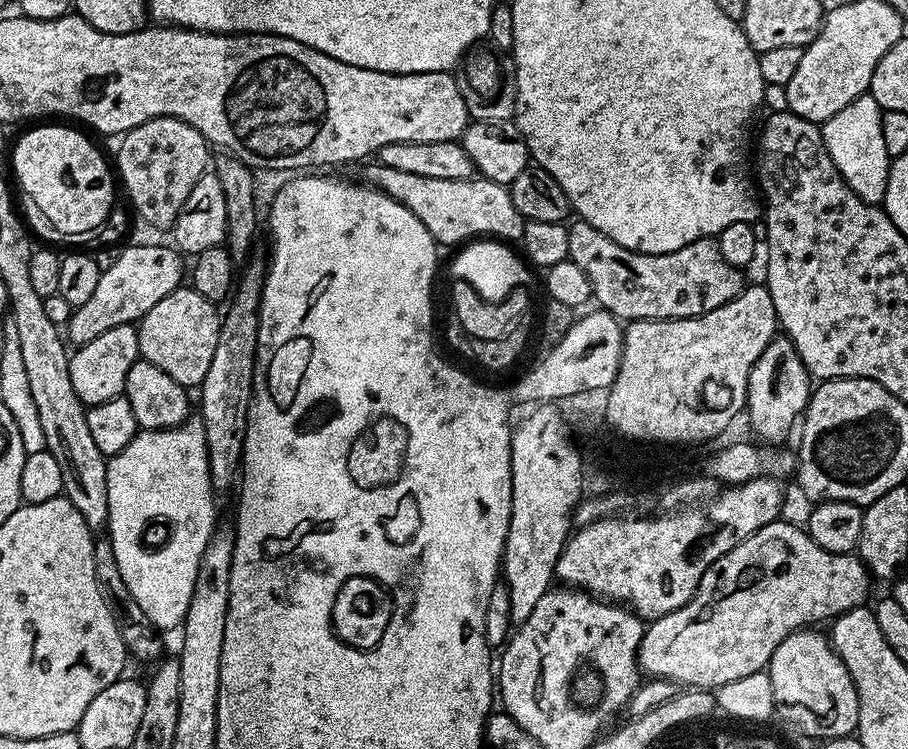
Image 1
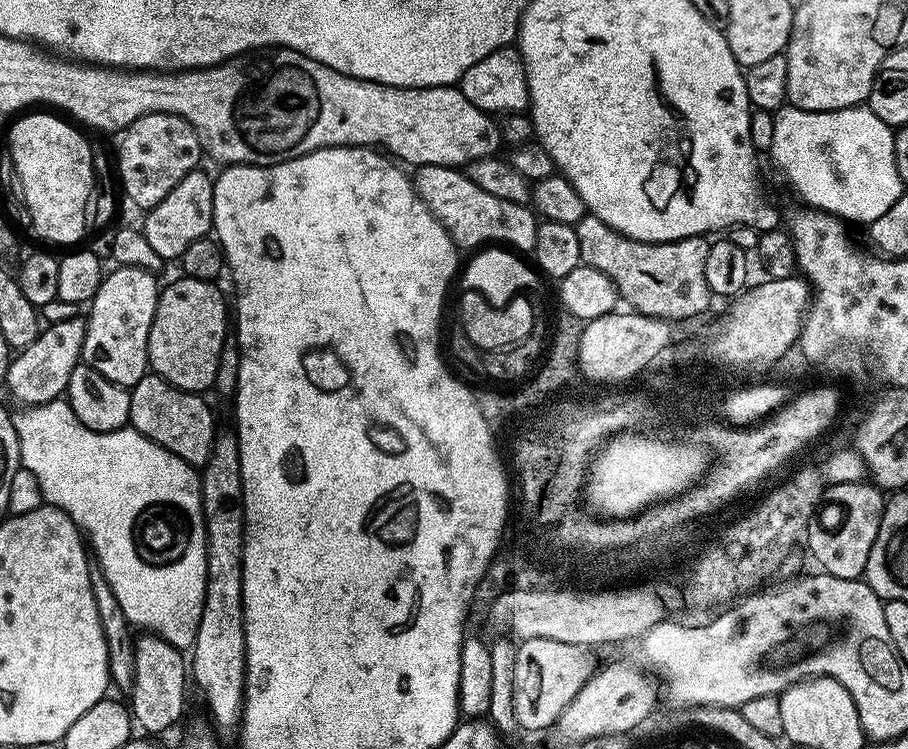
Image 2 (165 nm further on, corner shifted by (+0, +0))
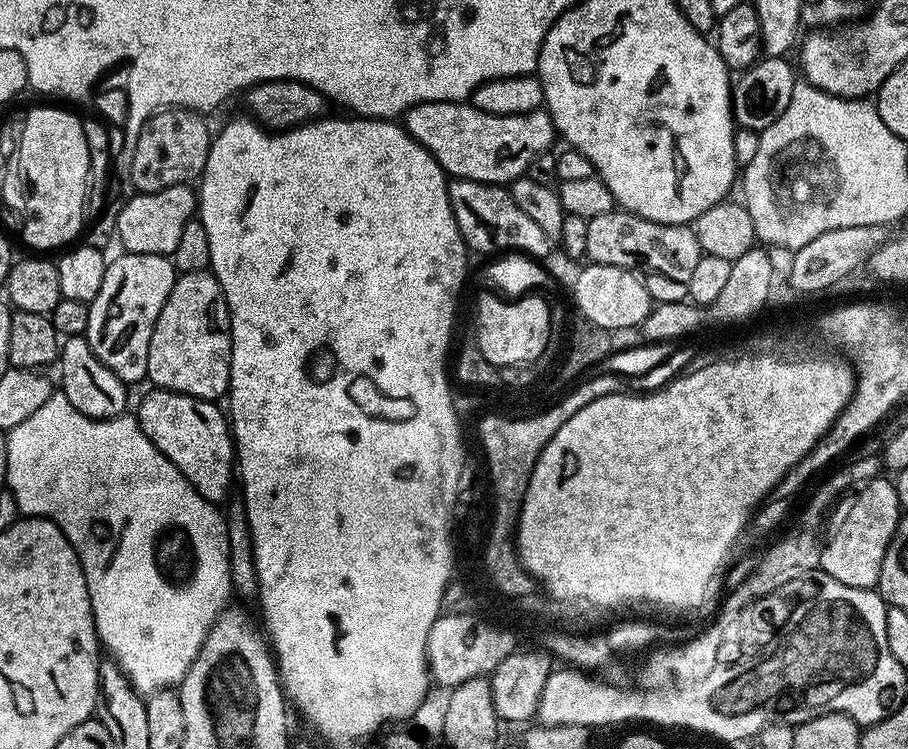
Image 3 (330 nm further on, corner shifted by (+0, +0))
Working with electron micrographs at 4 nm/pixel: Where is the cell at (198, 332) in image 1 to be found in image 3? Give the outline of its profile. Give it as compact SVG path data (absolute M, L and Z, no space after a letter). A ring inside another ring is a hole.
M211 270L179 273L150 334L147 379L157 388L216 402L227 393L231 365L232 323L218 278Z

